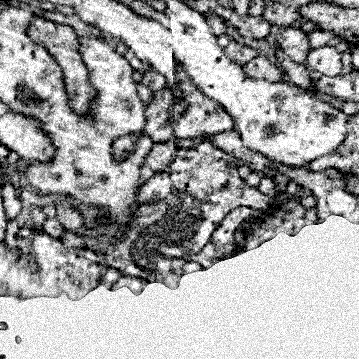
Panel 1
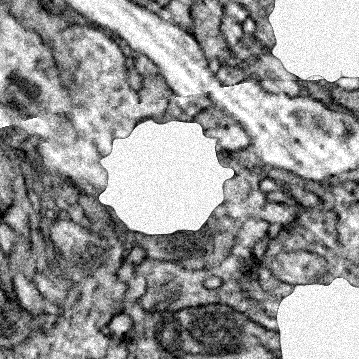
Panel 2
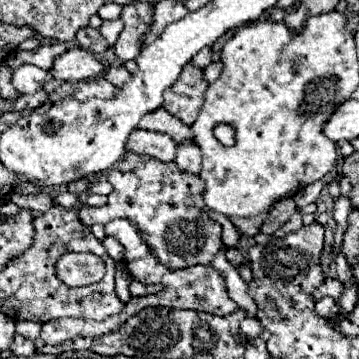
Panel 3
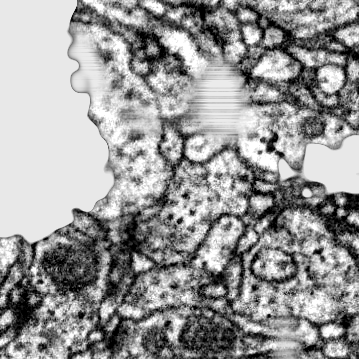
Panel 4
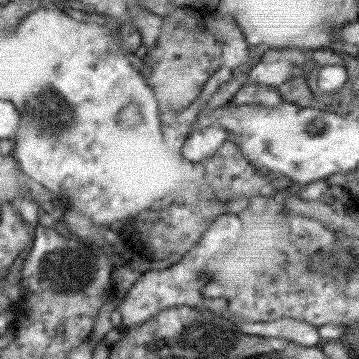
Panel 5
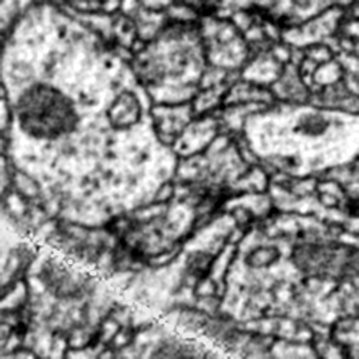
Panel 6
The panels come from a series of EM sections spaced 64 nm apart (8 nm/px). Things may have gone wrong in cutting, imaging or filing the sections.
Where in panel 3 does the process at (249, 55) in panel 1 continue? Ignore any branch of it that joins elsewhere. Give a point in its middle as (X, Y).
(116, 76)

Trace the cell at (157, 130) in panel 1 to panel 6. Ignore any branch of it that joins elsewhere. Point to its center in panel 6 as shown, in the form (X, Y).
(171, 67)

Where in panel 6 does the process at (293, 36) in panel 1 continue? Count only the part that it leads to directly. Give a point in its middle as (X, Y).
(263, 70)

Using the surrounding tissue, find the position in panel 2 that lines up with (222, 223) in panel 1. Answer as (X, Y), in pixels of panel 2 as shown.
(243, 238)

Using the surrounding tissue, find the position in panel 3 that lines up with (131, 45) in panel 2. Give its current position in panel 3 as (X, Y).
(212, 42)

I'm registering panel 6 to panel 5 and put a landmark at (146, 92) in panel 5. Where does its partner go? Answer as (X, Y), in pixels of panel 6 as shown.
(140, 88)

